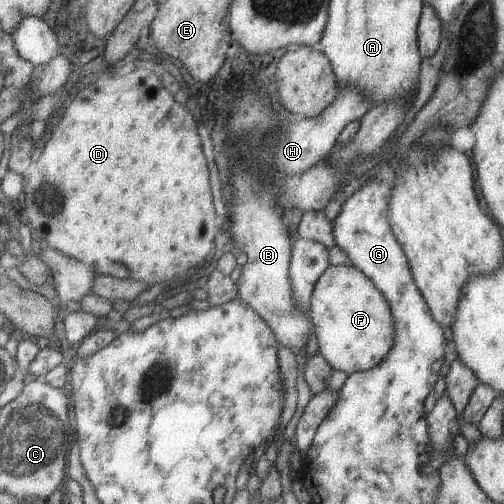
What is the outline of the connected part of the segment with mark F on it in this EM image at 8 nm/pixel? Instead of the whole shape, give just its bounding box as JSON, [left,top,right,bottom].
[308,265,394,376]

